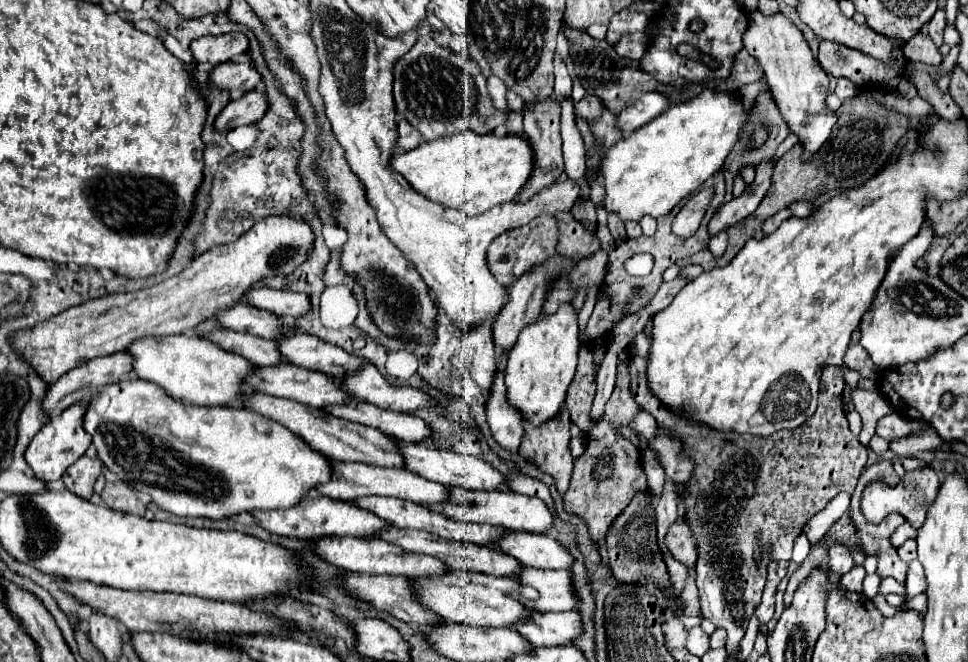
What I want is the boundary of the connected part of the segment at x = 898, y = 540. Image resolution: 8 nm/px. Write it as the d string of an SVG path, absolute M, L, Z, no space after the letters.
M907 522L903 524L903 526L899 526L893 534L891 534L891 546L895 546L895 548L899 548L905 540L915 540L915 534L917 534L917 530L913 530Z

